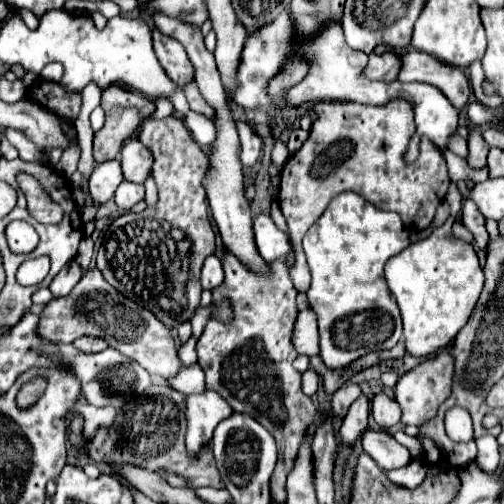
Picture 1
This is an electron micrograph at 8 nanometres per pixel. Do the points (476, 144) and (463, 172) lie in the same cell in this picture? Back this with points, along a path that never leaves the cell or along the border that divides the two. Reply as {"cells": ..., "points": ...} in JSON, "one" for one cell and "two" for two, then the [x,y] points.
{"cells":"two","points":[[465,158],[469,167],[472,167],[473,169],[480,169],[480,167],[485,167],[487,164]]}

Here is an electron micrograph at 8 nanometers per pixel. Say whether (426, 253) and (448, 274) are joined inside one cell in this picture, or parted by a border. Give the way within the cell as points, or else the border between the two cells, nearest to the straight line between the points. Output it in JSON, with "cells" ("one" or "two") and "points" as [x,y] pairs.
{"cells":"one","points":[[432,276]]}

